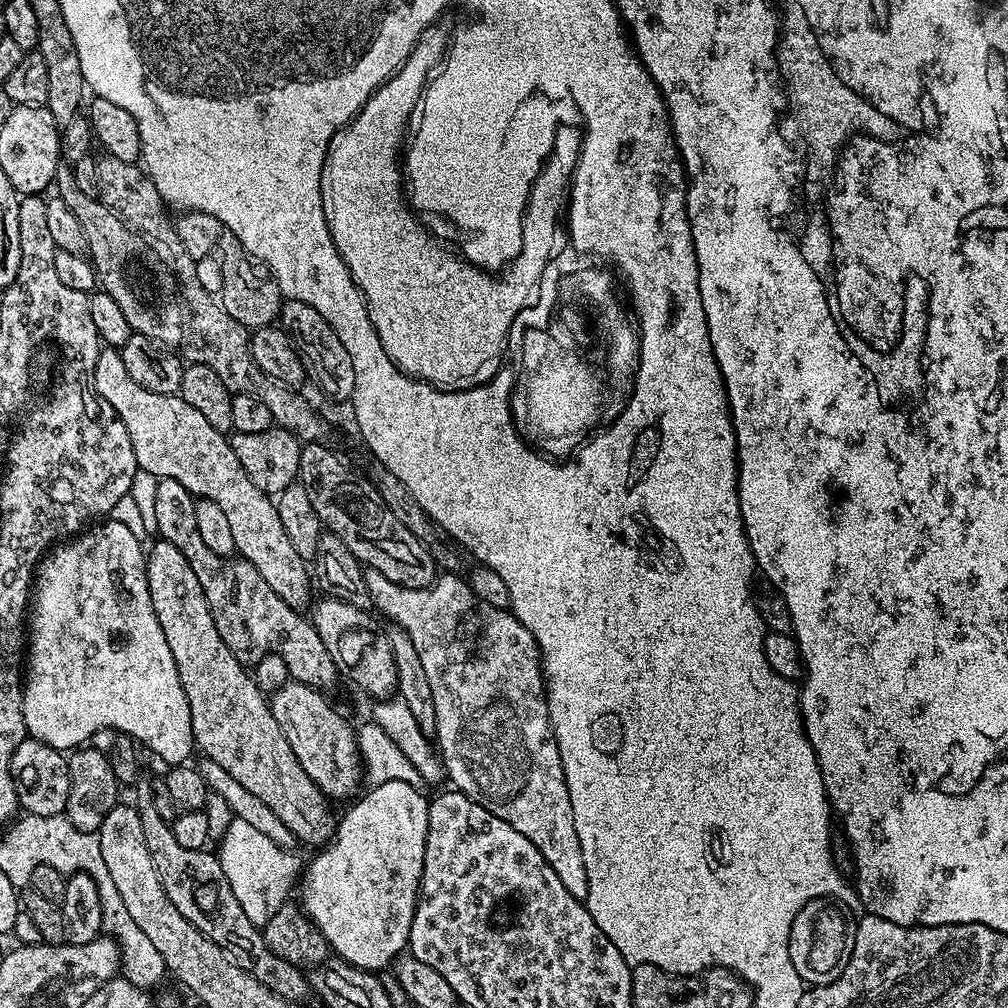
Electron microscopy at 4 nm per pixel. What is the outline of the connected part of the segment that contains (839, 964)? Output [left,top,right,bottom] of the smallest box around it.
[788,898,852,987]

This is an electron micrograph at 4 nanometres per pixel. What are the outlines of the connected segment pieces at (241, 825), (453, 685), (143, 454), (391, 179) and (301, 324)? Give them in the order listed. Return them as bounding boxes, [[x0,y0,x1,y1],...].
[[216,817,302,928],[363,567,587,901],[94,347,314,609],[320,26,484,390],[280,300,354,402]]

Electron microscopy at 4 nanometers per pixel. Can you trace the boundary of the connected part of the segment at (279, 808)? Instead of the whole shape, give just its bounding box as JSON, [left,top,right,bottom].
[146,538,334,845]

